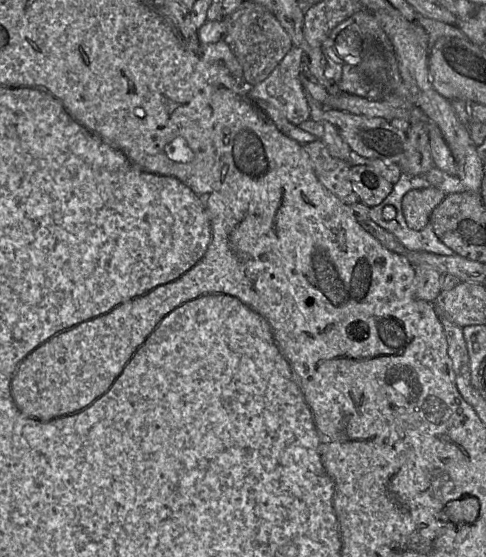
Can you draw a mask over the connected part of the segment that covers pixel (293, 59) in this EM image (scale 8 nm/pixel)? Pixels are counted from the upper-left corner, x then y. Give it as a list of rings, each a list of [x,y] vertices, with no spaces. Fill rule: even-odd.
[[[293,45],[265,80],[246,91],[249,98],[268,102],[297,126],[310,118],[307,95],[299,79],[301,57],[302,50]]]

